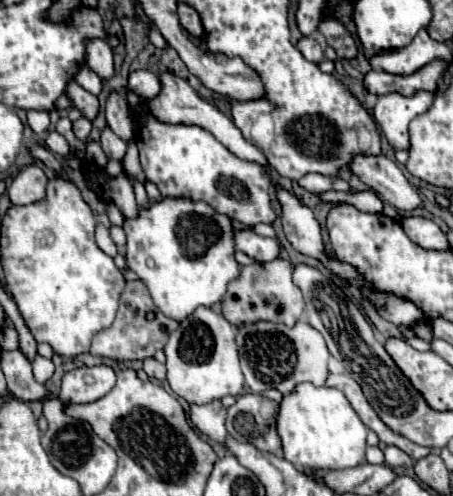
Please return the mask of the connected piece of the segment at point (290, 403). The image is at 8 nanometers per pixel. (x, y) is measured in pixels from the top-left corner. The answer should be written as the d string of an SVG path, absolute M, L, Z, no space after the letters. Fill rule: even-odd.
M296 385L294 393L284 395L276 421L284 457L298 469L348 469L366 461L368 427L338 389Z

